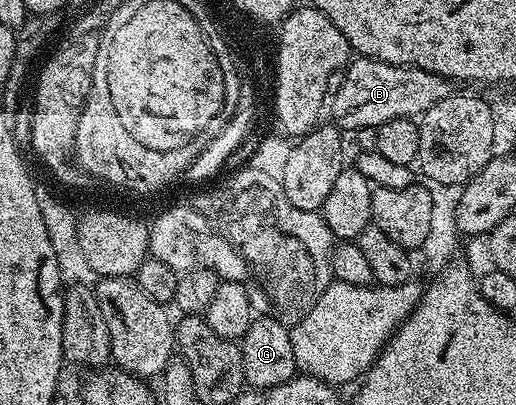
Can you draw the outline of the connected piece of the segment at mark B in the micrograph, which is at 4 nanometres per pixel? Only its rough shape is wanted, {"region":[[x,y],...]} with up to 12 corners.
{"region":[[353,58],[341,130],[419,118],[456,89],[428,70]]}

